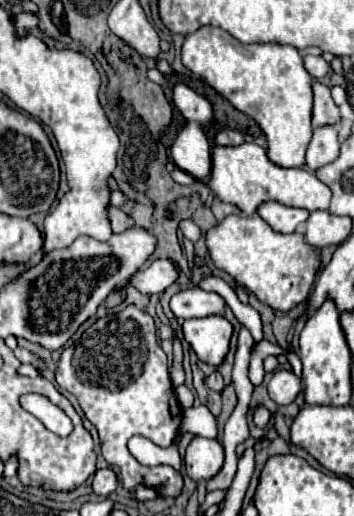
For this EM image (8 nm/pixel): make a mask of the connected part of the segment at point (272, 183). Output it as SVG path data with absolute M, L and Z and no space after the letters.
M241 143L237 147L213 145L213 169L209 179L209 189L223 203L237 205L245 215L255 215L257 207L265 201L279 201L289 207L301 207L307 211L327 209L331 201L331 191L321 183L311 171L305 169L281 169L273 165L263 147L255 143Z

